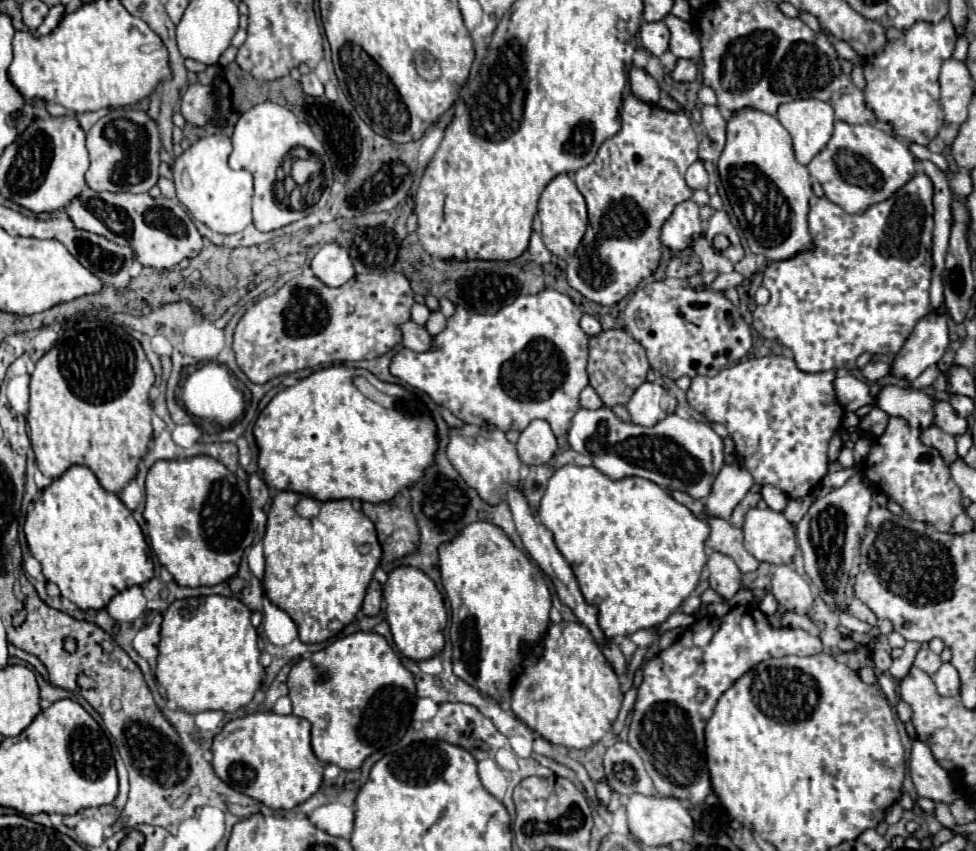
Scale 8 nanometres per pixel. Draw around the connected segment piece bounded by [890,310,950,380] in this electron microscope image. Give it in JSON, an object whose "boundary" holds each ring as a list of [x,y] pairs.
{"boundary":[[[930,310],[918,320],[912,334],[892,362],[892,374],[908,380],[918,378],[928,366],[938,364],[948,348],[948,312]]]}

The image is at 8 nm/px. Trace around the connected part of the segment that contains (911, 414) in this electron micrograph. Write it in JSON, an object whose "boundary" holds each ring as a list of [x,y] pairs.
{"boundary":[[[884,386],[876,396],[876,406],[890,416],[908,420],[914,428],[928,428],[934,424],[932,398],[928,398],[924,390]]]}

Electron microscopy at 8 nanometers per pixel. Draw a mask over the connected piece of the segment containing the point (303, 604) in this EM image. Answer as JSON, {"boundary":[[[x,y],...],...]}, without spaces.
{"boundary":[[[278,492],[272,500],[268,522],[266,522],[266,534],[262,538],[264,544],[264,558],[266,558],[266,570],[262,578],[262,586],[270,602],[290,614],[294,622],[298,624],[298,638],[302,642],[314,644],[324,642],[334,632],[328,628],[332,620],[342,622],[348,626],[354,616],[362,608],[362,600],[366,594],[366,588],[372,580],[372,574],[380,562],[382,550],[376,538],[374,524],[364,516],[364,512],[354,510],[350,500],[330,500],[320,504],[320,514],[316,518],[302,518],[296,512],[300,496],[296,492]]]}

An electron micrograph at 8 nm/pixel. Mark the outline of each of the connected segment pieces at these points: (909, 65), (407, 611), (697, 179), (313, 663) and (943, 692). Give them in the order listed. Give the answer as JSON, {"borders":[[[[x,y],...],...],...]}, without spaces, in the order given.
{"borders":[[[[944,18],[938,24],[930,22],[916,22],[910,30],[902,34],[898,40],[888,40],[884,50],[874,54],[864,62],[864,78],[866,78],[866,88],[864,88],[864,104],[866,108],[876,116],[876,120],[886,122],[892,126],[892,136],[898,136],[906,144],[920,144],[928,146],[944,126],[944,114],[942,106],[938,102],[940,98],[940,84],[938,84],[938,74],[942,62],[946,58],[952,58],[954,44],[956,44],[956,30],[950,22],[950,18]]],[[[398,566],[388,574],[384,584],[386,602],[386,622],[390,624],[392,638],[398,650],[414,662],[426,660],[444,648],[444,628],[448,622],[444,598],[436,584],[422,574],[422,570],[412,566]]],[[[696,160],[696,162],[686,170],[686,184],[688,184],[692,190],[698,190],[698,188],[706,188],[706,186],[708,186],[708,172],[706,172],[702,160]]],[[[354,632],[294,664],[288,674],[292,714],[312,724],[312,750],[324,764],[356,770],[376,750],[396,744],[412,722],[416,684],[380,634]]],[[[950,662],[942,664],[940,670],[932,678],[940,696],[958,696],[960,676],[958,676],[958,670]]]]}

